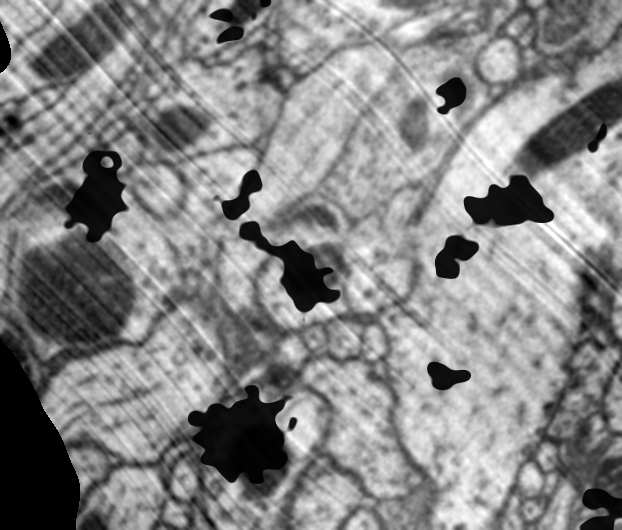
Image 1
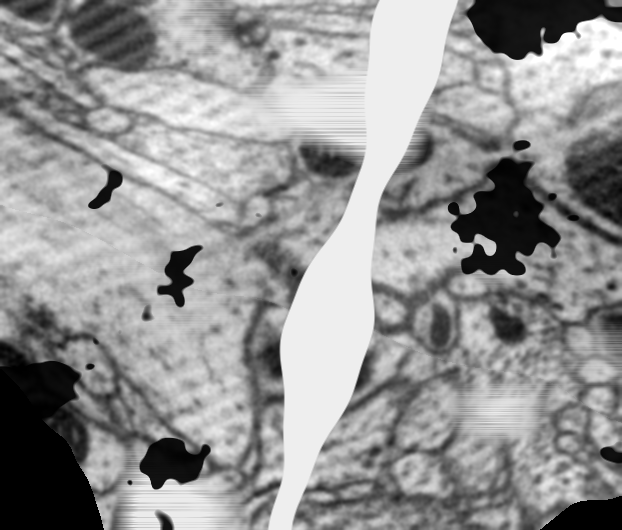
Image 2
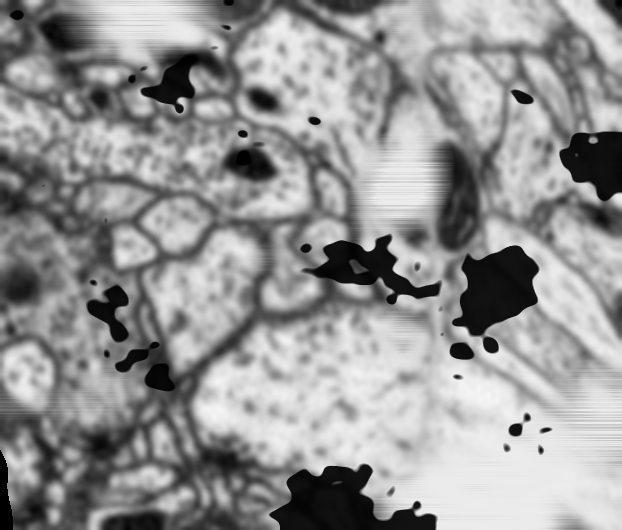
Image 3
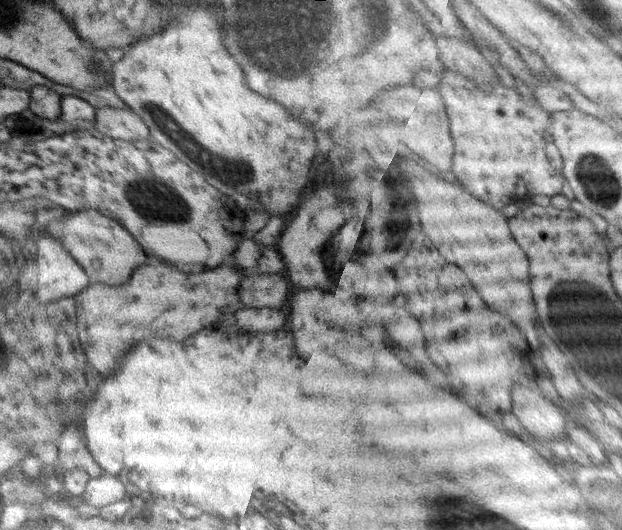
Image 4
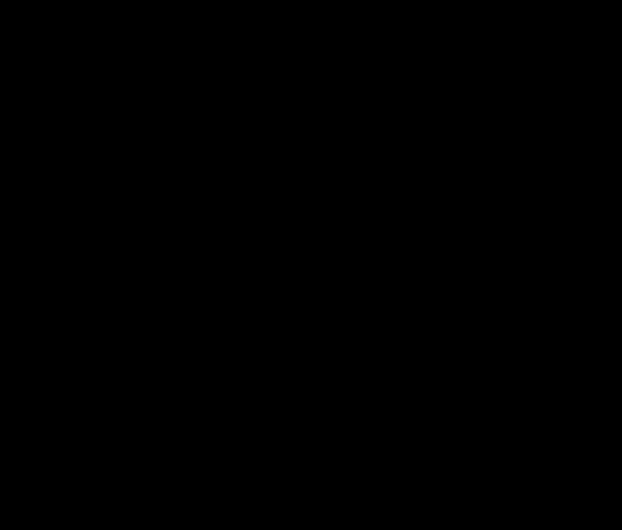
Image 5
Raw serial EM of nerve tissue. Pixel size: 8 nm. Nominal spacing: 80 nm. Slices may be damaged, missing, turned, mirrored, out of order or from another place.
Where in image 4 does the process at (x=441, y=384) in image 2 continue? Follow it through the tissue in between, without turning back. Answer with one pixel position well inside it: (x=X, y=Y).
(x=106, y=250)

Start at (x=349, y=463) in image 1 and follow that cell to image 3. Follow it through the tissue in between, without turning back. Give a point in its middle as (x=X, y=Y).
(x=197, y=300)

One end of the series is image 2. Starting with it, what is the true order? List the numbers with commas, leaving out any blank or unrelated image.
2, 3, 4, 1

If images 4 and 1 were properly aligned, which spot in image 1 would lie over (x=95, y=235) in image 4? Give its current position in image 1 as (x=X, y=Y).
(x=320, y=497)

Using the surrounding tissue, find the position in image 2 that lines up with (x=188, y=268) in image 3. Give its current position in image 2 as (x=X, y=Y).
(x=382, y=439)

